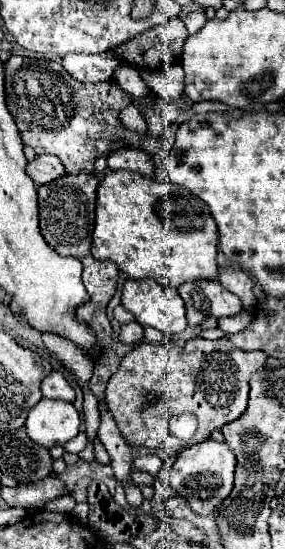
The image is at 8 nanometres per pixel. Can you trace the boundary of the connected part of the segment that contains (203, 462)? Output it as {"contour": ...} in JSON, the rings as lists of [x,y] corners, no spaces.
{"contour":[[[213,438],[199,442],[191,448],[185,448],[177,454],[177,460],[173,466],[167,470],[167,480],[171,486],[181,494],[183,498],[189,500],[191,508],[197,514],[211,514],[217,510],[219,502],[227,498],[233,490],[233,472],[235,472],[235,454],[229,450],[225,442],[215,442]]]}

